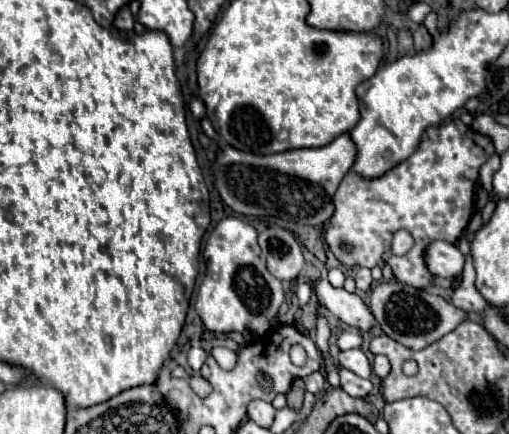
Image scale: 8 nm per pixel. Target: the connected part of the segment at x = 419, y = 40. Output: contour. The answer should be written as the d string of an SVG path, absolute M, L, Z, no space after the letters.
M419 24L417 32L415 32L415 50L427 50L431 46L431 36L425 28L425 24Z

